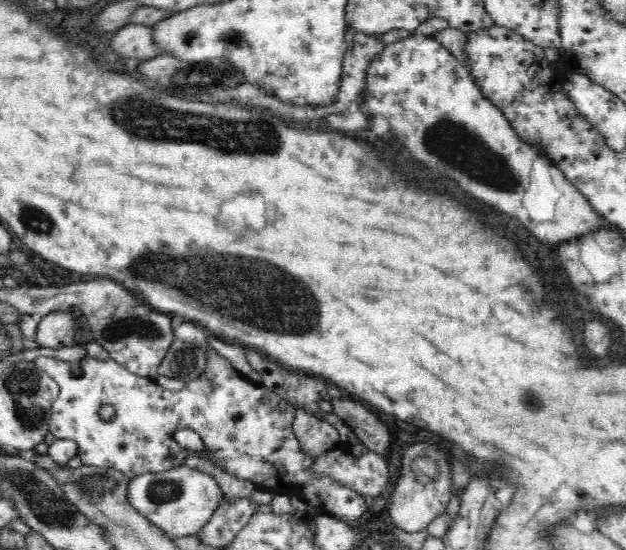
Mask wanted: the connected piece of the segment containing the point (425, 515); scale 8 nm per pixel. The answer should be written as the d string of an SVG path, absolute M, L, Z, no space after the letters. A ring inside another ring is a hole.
M415 443L399 459L401 483L395 485L387 503L389 515L393 517L393 525L397 525L405 533L425 531L437 517L446 514L447 506L454 494L451 465L445 453L431 443Z

